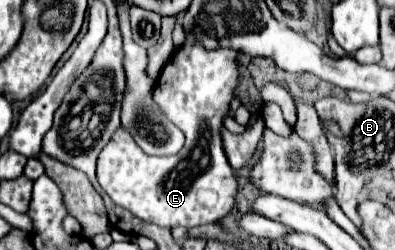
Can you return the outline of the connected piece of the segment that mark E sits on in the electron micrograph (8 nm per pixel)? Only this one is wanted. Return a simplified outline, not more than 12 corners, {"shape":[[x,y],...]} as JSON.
{"shape":[[185,30],[155,102],[185,134],[149,156],[119,128],[97,160],[111,200],[193,228],[229,214],[221,128],[237,50]]}

